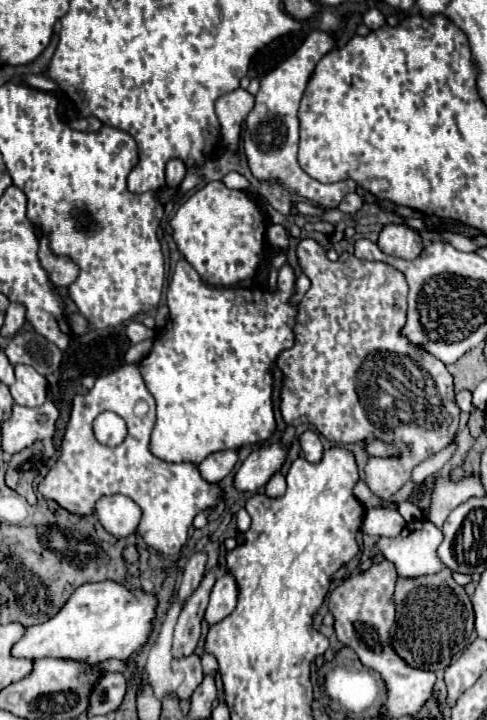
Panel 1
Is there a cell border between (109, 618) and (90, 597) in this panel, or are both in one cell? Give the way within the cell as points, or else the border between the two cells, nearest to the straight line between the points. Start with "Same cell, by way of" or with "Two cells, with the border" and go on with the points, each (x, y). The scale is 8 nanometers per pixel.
Same cell, by way of (100, 609)

